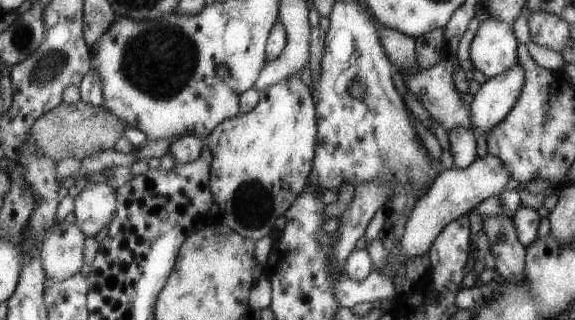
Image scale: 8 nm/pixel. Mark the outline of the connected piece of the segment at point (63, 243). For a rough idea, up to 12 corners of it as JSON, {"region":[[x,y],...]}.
{"region":[[54,225],[41,243],[47,277],[67,280],[84,265],[86,236]]}

